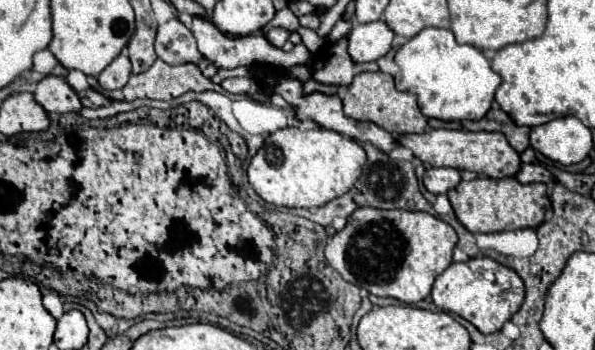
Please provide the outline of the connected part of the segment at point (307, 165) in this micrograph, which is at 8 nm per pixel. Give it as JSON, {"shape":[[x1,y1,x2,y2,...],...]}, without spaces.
{"shape":[[285,127,279,129,275,133,271,133,263,147,253,155,249,169,247,169,247,177,251,187,257,191,257,195,261,199,265,199,267,203,273,203,277,207,321,207,327,201,347,193,355,181,361,175,361,169,365,165,365,151,363,147,353,141,351,137,343,137,337,131,329,131,329,129,307,129,301,131,297,127]]}

